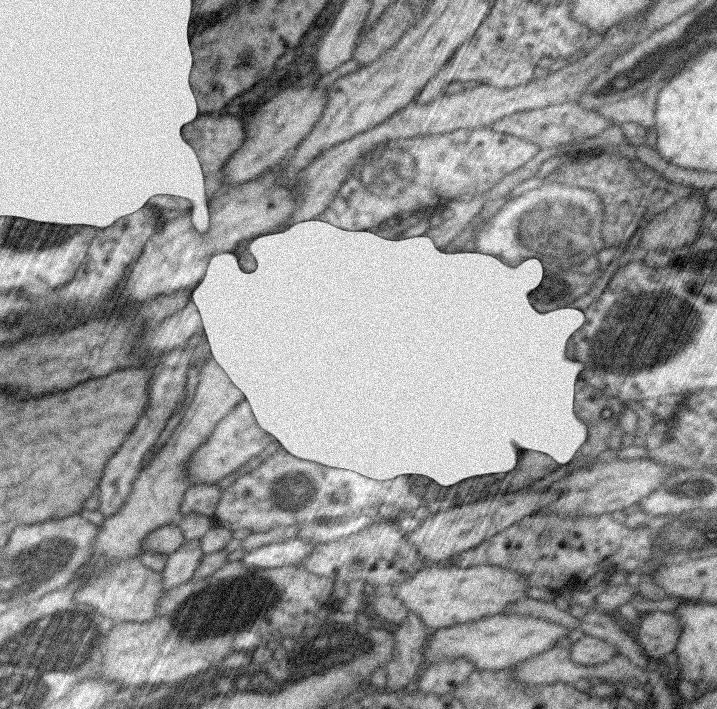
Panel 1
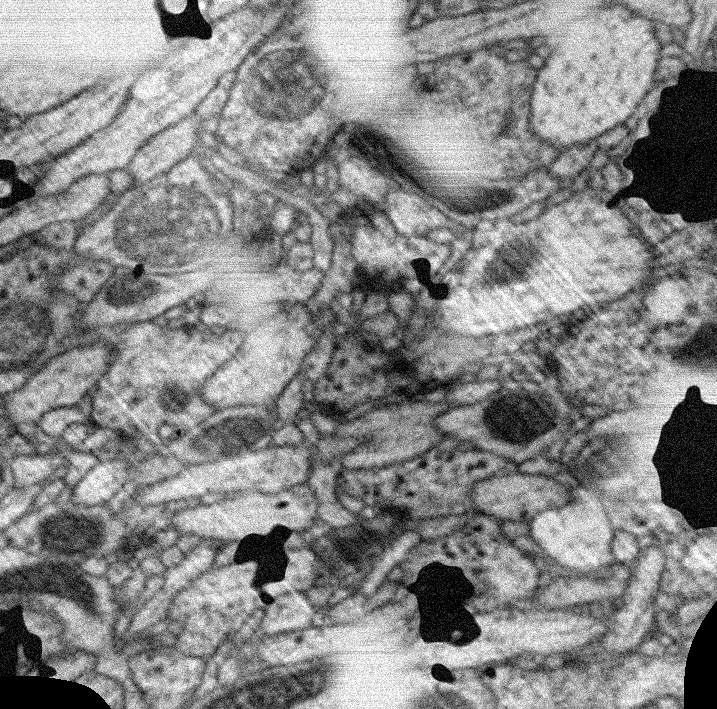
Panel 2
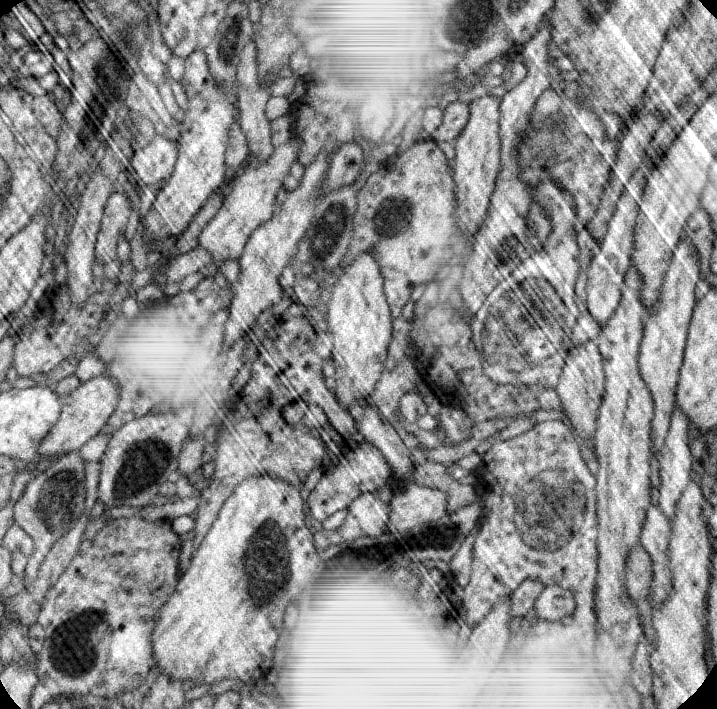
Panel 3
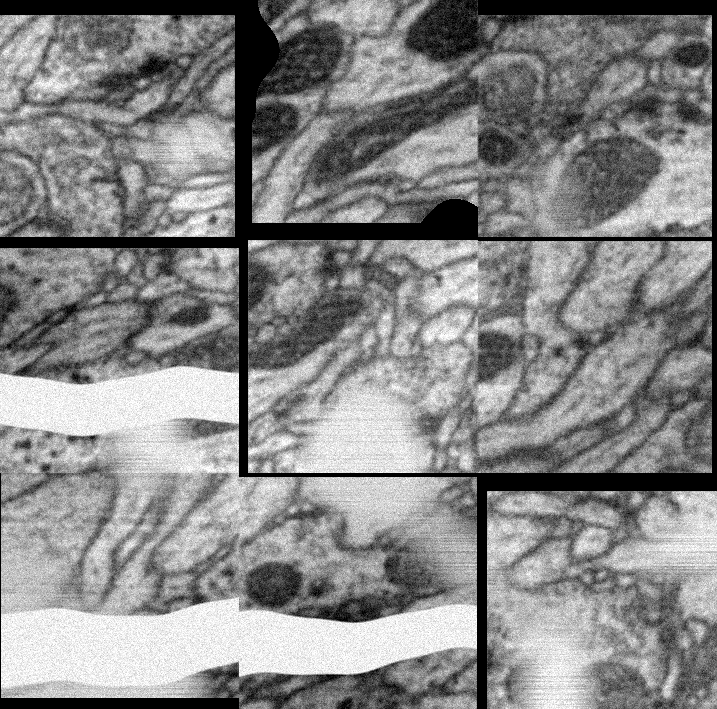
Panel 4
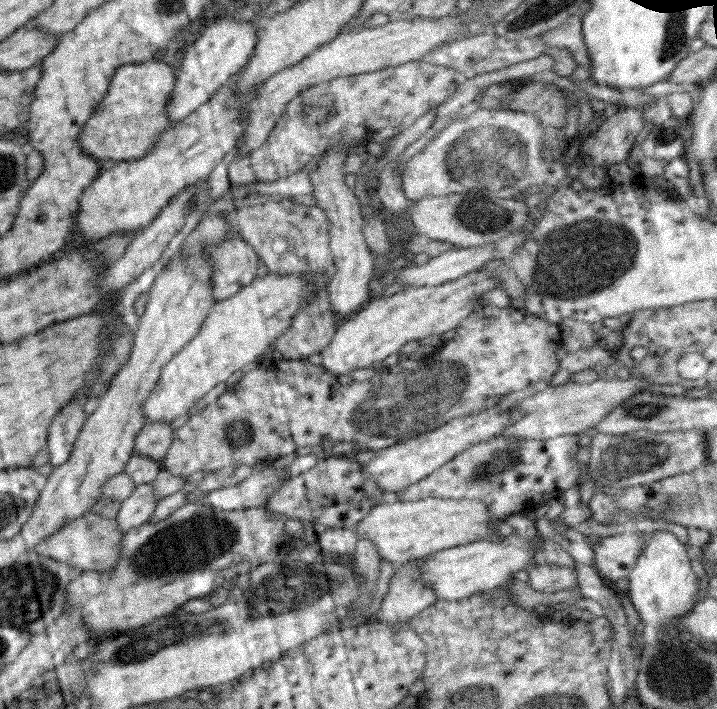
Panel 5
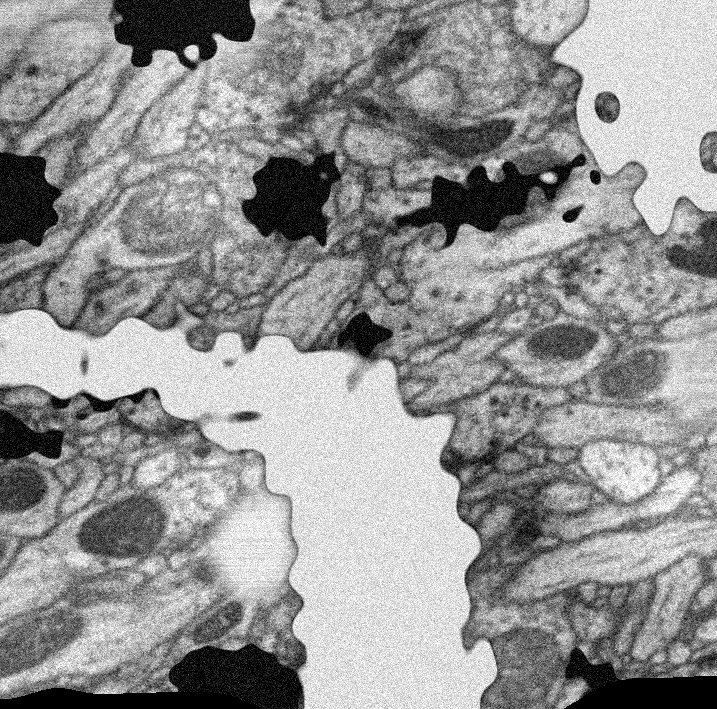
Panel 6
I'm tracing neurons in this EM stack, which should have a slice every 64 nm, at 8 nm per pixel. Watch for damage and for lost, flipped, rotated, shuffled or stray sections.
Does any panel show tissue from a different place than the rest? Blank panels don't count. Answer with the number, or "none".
none

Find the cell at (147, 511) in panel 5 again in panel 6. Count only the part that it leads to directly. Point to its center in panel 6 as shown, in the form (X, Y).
(91, 474)

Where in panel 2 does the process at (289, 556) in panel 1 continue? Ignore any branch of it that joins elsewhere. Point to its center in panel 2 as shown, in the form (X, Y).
(107, 479)

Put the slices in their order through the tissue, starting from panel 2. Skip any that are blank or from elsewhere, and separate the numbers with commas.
2, 3, 6, 4, 1, 5

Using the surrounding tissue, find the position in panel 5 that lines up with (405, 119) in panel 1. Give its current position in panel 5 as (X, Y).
(332, 57)

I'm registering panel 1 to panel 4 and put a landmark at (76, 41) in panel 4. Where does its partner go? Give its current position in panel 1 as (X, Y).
(367, 183)

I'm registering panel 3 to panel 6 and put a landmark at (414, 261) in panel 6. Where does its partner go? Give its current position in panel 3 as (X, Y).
(305, 445)

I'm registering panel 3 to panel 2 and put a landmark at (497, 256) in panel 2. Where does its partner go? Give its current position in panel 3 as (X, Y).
(280, 552)

